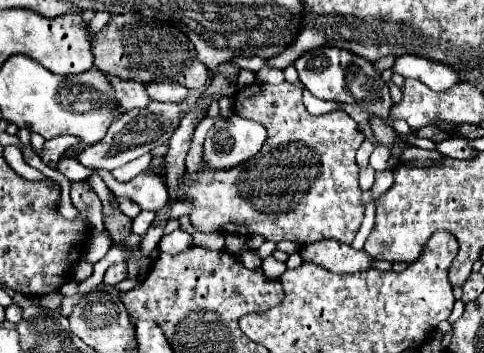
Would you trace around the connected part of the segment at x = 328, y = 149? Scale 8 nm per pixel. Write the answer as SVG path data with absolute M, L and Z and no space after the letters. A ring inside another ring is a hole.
M290 82L252 84L238 90L234 100L236 114L254 116L267 130L266 142L260 148L260 152L242 166L224 172L214 172L208 164L202 162L202 170L198 174L184 174L178 200L186 200L190 196L190 200L194 202L190 220L200 232L220 230L240 236L260 234L272 242L292 240L298 244L310 244L332 238L344 244L352 244L364 218L364 206L360 202L362 190L358 188L356 164L356 150L360 148L364 134L358 130L358 124L344 110L332 110L320 116L308 114L308 110L302 104L302 90L304 88L300 84Z

